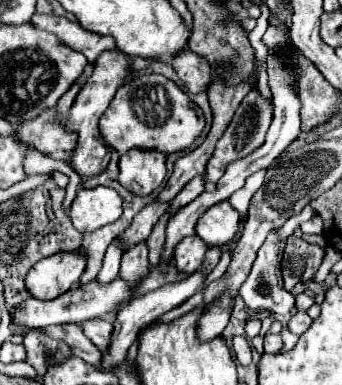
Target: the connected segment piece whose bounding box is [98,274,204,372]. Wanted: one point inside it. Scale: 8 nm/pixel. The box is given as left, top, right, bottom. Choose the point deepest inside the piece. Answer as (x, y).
(137, 313)

